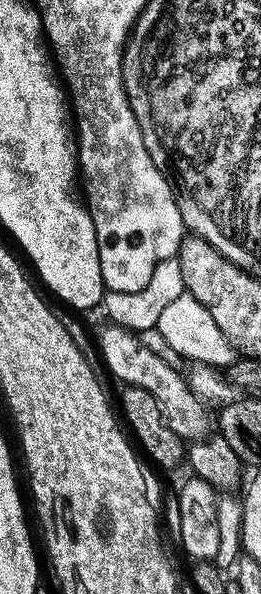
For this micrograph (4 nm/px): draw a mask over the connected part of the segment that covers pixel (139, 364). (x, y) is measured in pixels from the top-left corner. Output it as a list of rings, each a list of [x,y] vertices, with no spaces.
[[[107,323],[107,326],[98,331],[97,341],[112,375],[119,379],[122,382],[121,384],[151,393],[151,397],[154,397],[155,401],[158,402],[159,413],[162,414],[162,420],[166,423],[167,429],[171,430],[186,443],[205,442],[206,439],[212,436],[210,417],[212,414],[205,404],[195,397],[192,384],[189,381],[185,381],[185,375],[182,372],[173,369],[161,357],[147,349],[141,342],[140,336],[123,329],[117,324]]]

